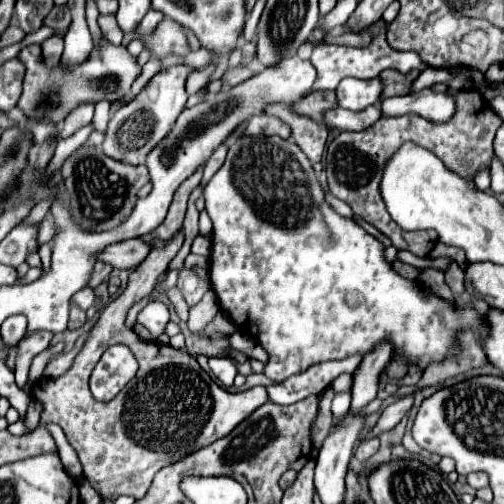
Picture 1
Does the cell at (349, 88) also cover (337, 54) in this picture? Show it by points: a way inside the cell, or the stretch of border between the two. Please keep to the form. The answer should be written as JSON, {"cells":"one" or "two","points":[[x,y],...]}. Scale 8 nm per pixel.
{"cells":"two","points":[[335,91],[336,87],[340,84],[340,81],[343,81],[345,78],[368,80],[375,79],[379,76]]}

